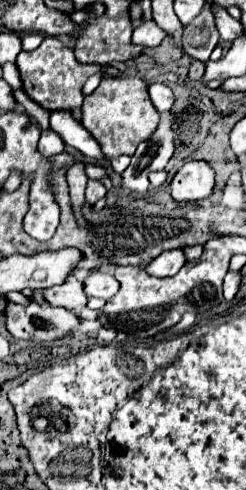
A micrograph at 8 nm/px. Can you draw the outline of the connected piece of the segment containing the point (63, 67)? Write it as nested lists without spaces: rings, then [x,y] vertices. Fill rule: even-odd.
[[[45,37],[35,51],[21,51],[17,57],[17,67],[23,81],[23,91],[37,101],[43,109],[55,111],[79,109],[83,103],[83,85],[85,81],[101,71],[101,65],[79,63],[71,47],[63,45],[57,37]]]

